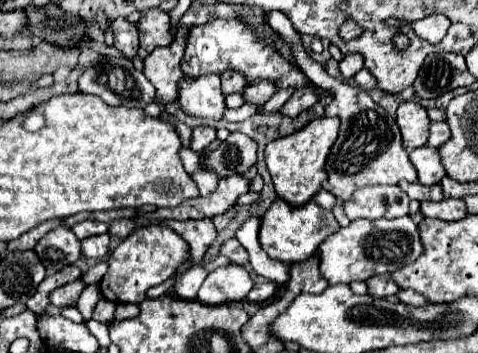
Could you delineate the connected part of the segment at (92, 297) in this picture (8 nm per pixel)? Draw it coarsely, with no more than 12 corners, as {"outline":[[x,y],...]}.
{"outline":[[98,284],[86,286],[76,308],[84,322],[92,318],[94,306],[100,300]]}

